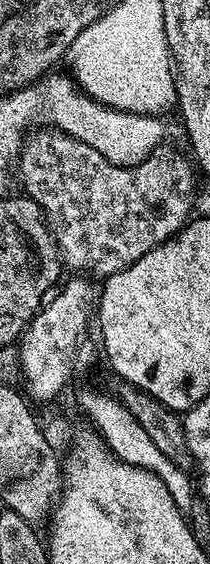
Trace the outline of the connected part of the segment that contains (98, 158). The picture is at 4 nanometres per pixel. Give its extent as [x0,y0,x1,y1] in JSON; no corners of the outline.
[19,130,194,276]

